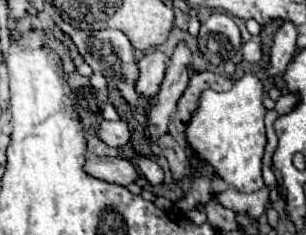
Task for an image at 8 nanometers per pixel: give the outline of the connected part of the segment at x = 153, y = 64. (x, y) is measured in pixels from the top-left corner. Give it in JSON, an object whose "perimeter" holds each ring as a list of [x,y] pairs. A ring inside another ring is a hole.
{"perimeter":[[[150,51],[140,59],[140,81],[136,81],[136,89],[144,93],[144,97],[154,97],[162,85],[166,73],[168,57],[162,51]]]}

